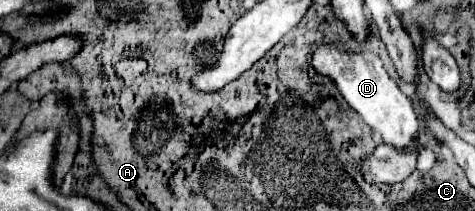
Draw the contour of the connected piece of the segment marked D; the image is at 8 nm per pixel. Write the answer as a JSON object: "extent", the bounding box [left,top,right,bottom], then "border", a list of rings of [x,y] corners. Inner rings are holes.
{"extent":[313,45,419,151],"border":[[[319,45],[313,55],[313,65],[317,73],[327,75],[335,81],[345,101],[363,117],[363,121],[381,135],[383,143],[391,145],[397,151],[415,151],[419,121],[413,111],[407,95],[401,93],[397,83],[387,75],[381,59],[373,53],[349,53],[339,45]]]}

